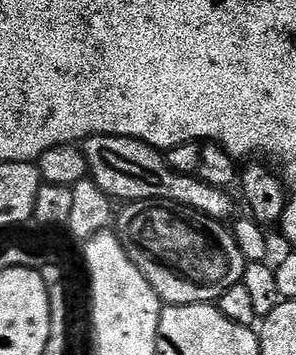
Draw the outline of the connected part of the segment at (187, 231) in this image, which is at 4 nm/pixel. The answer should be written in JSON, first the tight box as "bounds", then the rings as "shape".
{"bounds":[113,201,248,306],"shape":[[[172,201],[126,202],[114,218],[113,232],[164,306],[218,302],[229,287],[242,282],[248,267],[237,239],[224,222]]]}

